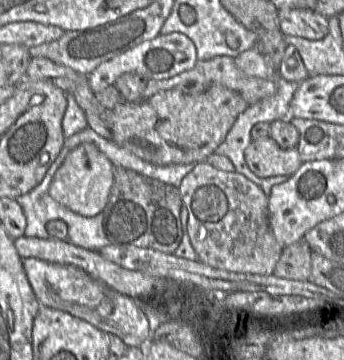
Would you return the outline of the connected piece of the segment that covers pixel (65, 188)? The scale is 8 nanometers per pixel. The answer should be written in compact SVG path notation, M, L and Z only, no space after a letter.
M83 143L72 150L56 172L49 188L50 196L73 212L93 217L104 211L114 181L114 165L96 145Z

